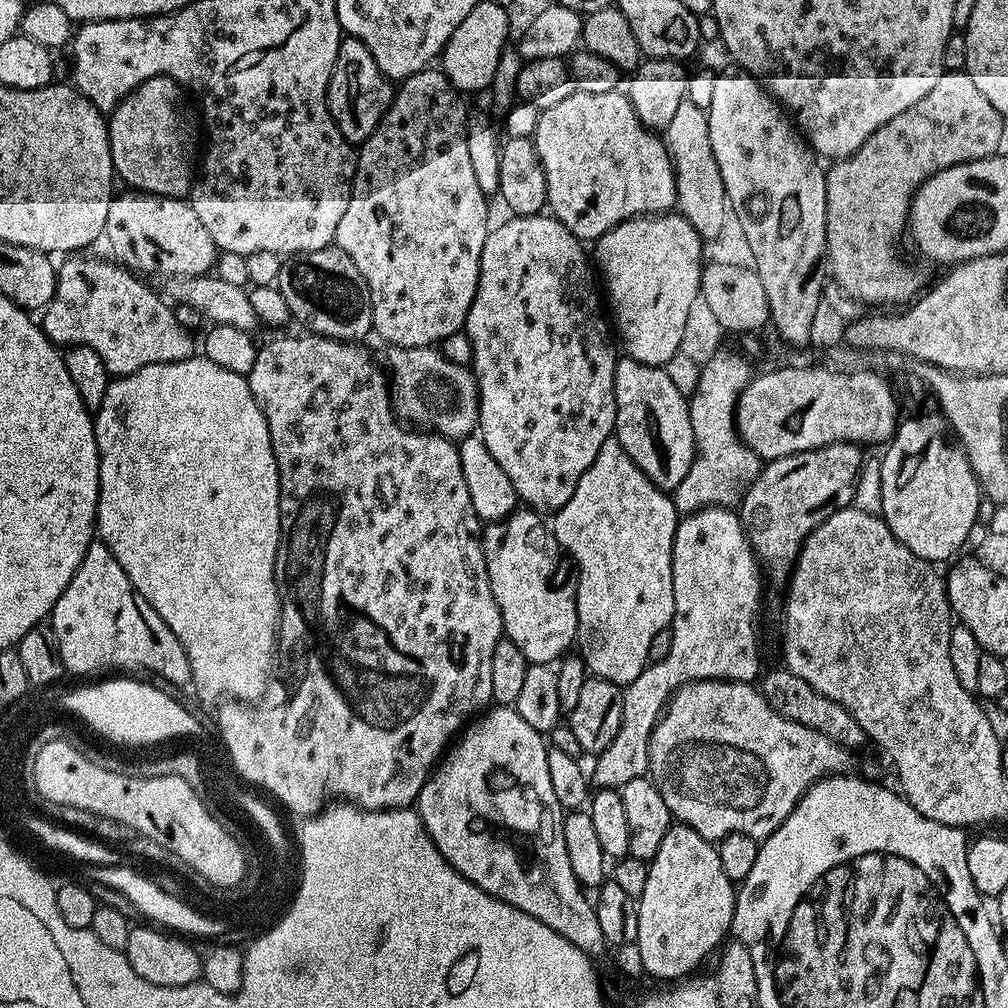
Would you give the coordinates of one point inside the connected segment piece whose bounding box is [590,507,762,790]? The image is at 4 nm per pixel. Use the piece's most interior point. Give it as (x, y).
(716, 577)

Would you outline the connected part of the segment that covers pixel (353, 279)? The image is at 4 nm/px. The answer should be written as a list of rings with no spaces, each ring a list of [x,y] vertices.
[[[329,246],[287,257],[275,287],[279,288],[282,298],[286,298],[292,320],[305,324],[309,333],[328,336],[331,340],[360,342],[364,335],[372,332],[370,290],[350,254],[341,248]]]

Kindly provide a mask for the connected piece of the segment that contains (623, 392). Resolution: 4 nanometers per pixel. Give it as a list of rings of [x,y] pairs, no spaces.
[[[630,355],[617,359],[614,394],[615,439],[619,440],[629,458],[640,467],[642,474],[654,482],[654,486],[672,494],[686,474],[690,473],[691,464],[697,457],[688,409],[689,397],[678,392],[663,367],[643,364]]]

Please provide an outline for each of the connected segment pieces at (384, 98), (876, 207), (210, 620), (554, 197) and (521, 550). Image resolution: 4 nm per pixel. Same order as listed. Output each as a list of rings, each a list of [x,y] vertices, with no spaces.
[[[345,35],[338,46],[338,58],[328,83],[328,113],[334,118],[342,138],[353,146],[363,144],[388,112],[393,95],[393,81],[384,76],[382,70],[378,70],[378,62],[374,62],[370,50],[366,50],[358,38]]]
[[[967,70],[963,71],[945,71],[943,78],[938,82],[938,86],[934,86],[934,90],[930,90],[930,94],[926,94],[926,98],[918,98],[918,102],[914,102],[914,106],[910,106],[910,110],[902,110],[902,114],[898,114],[898,118],[890,118],[890,122],[886,122],[886,126],[878,126],[878,130],[874,130],[874,134],[870,134],[870,138],[866,138],[866,142],[862,142],[862,146],[854,154],[850,154],[844,160],[835,161],[827,169],[826,184],[826,214],[825,214],[825,246],[826,266],[832,271],[831,279],[840,287],[840,289],[848,295],[852,300],[864,304],[900,304],[896,306],[908,306],[913,303],[921,295],[922,289],[925,287],[924,276],[912,264],[907,264],[900,257],[900,239],[905,239],[906,233],[910,228],[910,217],[912,214],[912,199],[916,197],[916,192],[928,179],[942,170],[946,170],[950,166],[958,166],[966,162],[974,162],[981,160],[987,156],[997,155],[1001,151],[1000,143],[1004,140],[1004,124],[1005,117],[998,114],[998,110],[994,110],[994,106],[990,106],[990,101],[986,99],[986,94],[982,94],[982,90],[978,90],[974,78],[970,78]]]
[[[193,354],[189,360],[169,364],[142,366],[129,376],[109,379],[104,403],[94,413],[96,441],[98,442],[98,506],[96,507],[96,532],[99,539],[118,558],[118,566],[126,570],[136,592],[150,602],[150,606],[170,626],[174,638],[182,642],[186,658],[190,658],[191,687],[204,700],[235,698],[240,702],[256,702],[268,688],[268,676],[272,672],[272,651],[278,648],[278,621],[280,619],[280,595],[276,593],[276,547],[280,541],[280,479],[274,450],[270,442],[270,430],[258,402],[250,394],[247,376],[233,374],[214,366],[202,354]]]
[[[579,90],[572,92],[570,98],[541,111],[534,139],[538,158],[542,162],[542,170],[546,170],[547,207],[550,209],[551,215],[560,220],[562,226],[566,226],[566,230],[574,233],[576,239],[581,242],[595,242],[614,226],[618,226],[624,220],[632,220],[635,216],[658,216],[671,213],[676,208],[676,175],[672,169],[672,159],[668,156],[668,147],[664,145],[663,139],[653,129],[647,128],[640,121],[638,114],[634,114],[634,106],[628,101],[628,97],[623,91],[617,90],[610,94],[586,94]]]
[[[517,510],[505,520],[489,523],[483,529],[482,543],[490,590],[502,614],[504,636],[522,650],[529,664],[555,665],[576,643],[578,610],[575,587],[552,588],[556,559],[562,556],[562,549],[544,520],[539,512]]]

